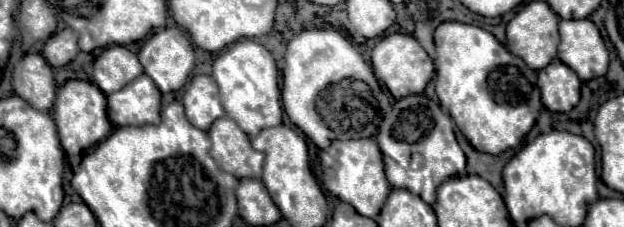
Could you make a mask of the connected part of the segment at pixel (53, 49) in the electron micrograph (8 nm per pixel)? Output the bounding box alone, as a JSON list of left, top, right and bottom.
[43,27,79,67]

